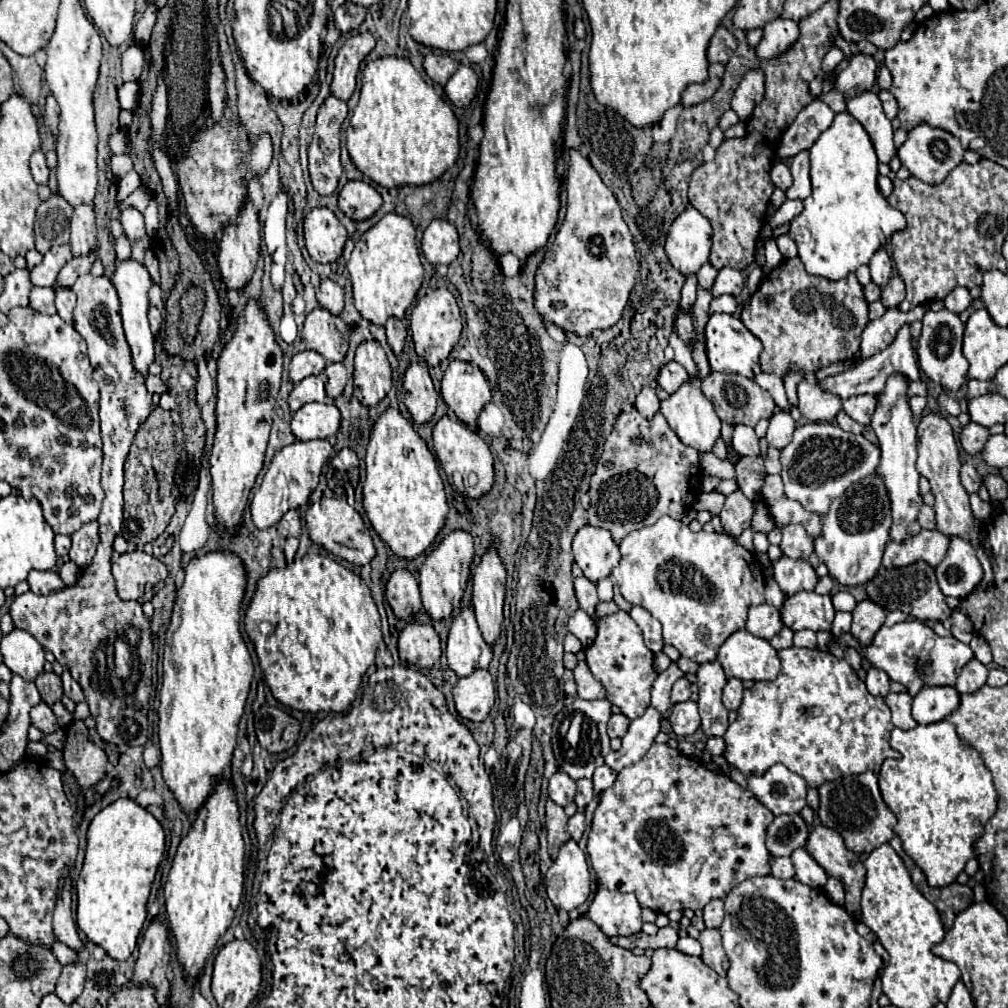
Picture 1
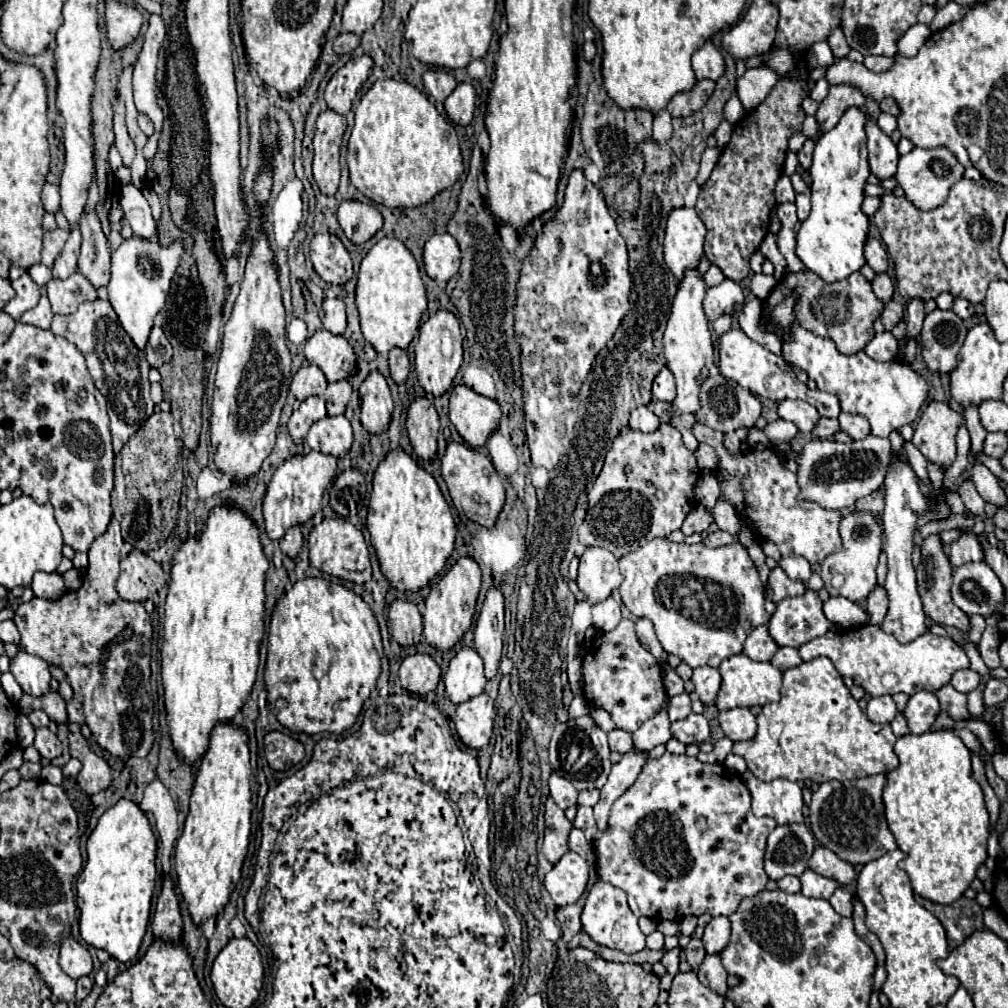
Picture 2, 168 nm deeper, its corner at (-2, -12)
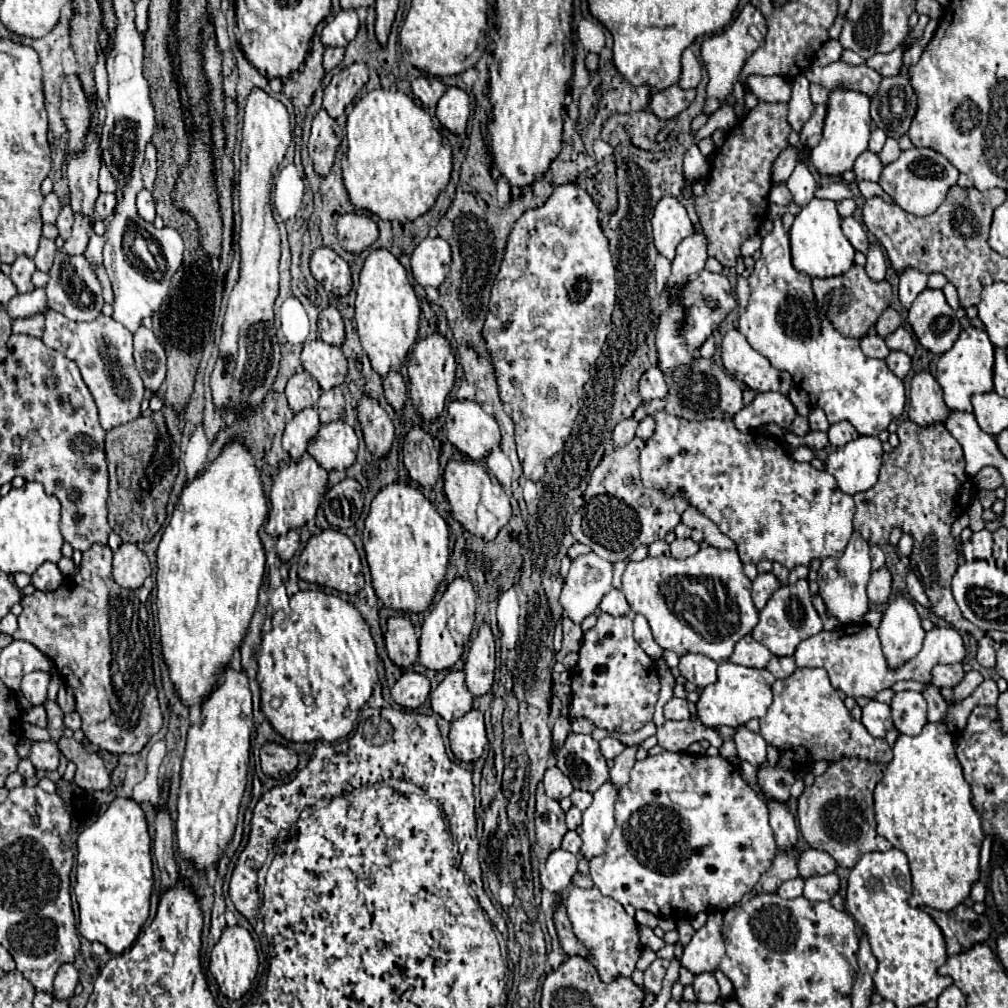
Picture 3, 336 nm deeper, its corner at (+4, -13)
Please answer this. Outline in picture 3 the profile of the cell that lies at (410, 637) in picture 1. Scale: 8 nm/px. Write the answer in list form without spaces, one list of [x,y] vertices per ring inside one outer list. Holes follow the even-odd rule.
[[[404,672],[390,690],[394,702],[404,708],[418,708],[430,694],[430,680],[420,672]]]

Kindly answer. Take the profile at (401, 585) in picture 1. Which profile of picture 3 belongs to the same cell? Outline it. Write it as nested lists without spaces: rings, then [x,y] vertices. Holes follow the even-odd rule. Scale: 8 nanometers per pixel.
[[[394,614],[388,618],[384,640],[386,640],[388,656],[396,666],[406,668],[416,662],[418,638],[416,638],[414,624],[404,614]]]

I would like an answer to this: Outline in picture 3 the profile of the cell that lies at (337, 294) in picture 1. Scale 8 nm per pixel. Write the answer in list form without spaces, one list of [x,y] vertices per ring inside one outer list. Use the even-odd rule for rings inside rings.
[[[328,306],[318,316],[318,328],[322,332],[322,340],[332,346],[340,346],[344,342],[344,322],[336,306]]]

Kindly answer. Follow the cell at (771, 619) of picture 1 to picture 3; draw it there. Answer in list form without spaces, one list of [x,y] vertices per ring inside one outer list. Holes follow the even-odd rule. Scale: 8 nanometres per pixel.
[[[748,634],[736,644],[736,648],[730,656],[730,662],[742,664],[742,666],[752,666],[752,668],[766,668],[770,658],[772,658],[770,650],[764,648],[760,642],[756,642],[752,638],[752,634]]]

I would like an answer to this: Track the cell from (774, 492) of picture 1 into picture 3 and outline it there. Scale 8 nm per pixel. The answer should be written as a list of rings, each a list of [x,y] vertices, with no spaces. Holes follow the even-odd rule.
[[[658,412],[654,416],[658,420],[658,430],[654,432],[654,436],[648,440],[648,446],[646,450],[642,450],[638,462],[640,462],[640,474],[642,474],[642,482],[644,486],[658,486],[662,488],[664,492],[668,494],[676,494],[678,490],[682,490],[682,494],[688,498],[688,502],[692,506],[696,506],[700,512],[704,512],[718,528],[720,532],[724,534],[726,530],[726,536],[730,540],[734,540],[736,544],[736,550],[742,558],[742,562],[750,562],[750,564],[758,564],[760,560],[770,560],[770,562],[780,562],[782,566],[786,566],[788,570],[794,568],[794,566],[808,566],[814,558],[818,560],[824,560],[828,556],[832,558],[840,558],[844,554],[844,548],[850,540],[850,534],[852,534],[852,516],[854,516],[854,500],[848,496],[848,494],[842,494],[834,482],[834,478],[822,470],[816,470],[812,468],[810,464],[800,464],[796,462],[784,448],[780,448],[780,444],[770,438],[768,434],[756,434],[756,432],[750,432],[750,434],[744,434],[744,432],[738,432],[734,428],[734,422],[722,422],[722,420],[702,420],[702,422],[688,422],[684,418],[674,418],[666,412]]]

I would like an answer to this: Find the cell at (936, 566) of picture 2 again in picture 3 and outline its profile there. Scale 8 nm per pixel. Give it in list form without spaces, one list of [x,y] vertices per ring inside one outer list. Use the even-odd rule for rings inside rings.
[[[906,420],[898,428],[898,438],[900,446],[882,456],[878,482],[870,490],[854,494],[854,530],[858,530],[871,545],[884,545],[893,528],[906,526],[914,538],[910,556],[912,570],[930,598],[930,610],[956,630],[968,632],[980,640],[984,632],[958,614],[958,606],[954,606],[954,596],[950,594],[950,578],[958,568],[958,552],[956,542],[950,536],[950,526],[968,510],[970,496],[974,494],[974,484],[964,472],[962,446],[944,424],[920,428]]]

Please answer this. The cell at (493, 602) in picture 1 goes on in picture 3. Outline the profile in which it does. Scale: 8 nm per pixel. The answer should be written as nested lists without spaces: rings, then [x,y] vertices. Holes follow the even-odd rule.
[[[482,624],[478,630],[476,640],[472,642],[464,672],[466,672],[466,686],[474,696],[482,696],[490,692],[494,680],[494,636],[490,624]]]

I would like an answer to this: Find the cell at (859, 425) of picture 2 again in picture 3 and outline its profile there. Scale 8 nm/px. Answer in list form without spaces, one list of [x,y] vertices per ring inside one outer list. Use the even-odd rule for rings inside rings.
[[[836,422],[830,426],[828,430],[828,438],[832,448],[840,448],[852,440],[856,440],[860,434],[854,430],[854,426],[850,426],[850,422]]]

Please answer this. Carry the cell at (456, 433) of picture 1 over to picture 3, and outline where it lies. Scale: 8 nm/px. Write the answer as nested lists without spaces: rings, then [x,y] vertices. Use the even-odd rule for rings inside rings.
[[[448,460],[444,468],[444,494],[450,502],[452,516],[474,536],[482,540],[494,540],[498,530],[510,520],[510,500],[498,482],[492,482],[484,466],[474,460]]]

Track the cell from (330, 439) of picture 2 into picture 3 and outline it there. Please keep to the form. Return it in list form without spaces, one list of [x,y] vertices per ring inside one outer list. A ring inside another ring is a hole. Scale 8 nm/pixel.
[[[342,420],[320,426],[318,434],[310,440],[308,454],[326,470],[346,470],[358,450],[358,436],[354,428]]]

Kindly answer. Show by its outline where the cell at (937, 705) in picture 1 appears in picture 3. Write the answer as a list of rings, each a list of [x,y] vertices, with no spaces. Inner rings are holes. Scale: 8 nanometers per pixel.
[[[898,692],[892,698],[892,720],[900,734],[918,736],[926,724],[926,700],[920,692]]]

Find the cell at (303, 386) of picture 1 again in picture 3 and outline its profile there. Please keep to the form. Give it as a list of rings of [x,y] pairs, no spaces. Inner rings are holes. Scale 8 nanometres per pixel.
[[[304,408],[302,412],[294,414],[294,418],[286,424],[284,436],[282,436],[282,446],[284,450],[292,456],[292,460],[298,460],[310,442],[314,434],[320,428],[320,418],[314,408]]]

